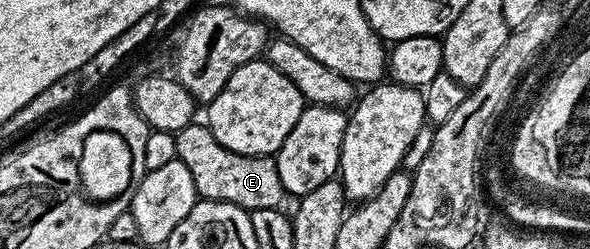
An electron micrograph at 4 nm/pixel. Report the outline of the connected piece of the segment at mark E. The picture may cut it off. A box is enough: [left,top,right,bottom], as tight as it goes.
[174,122,284,210]

